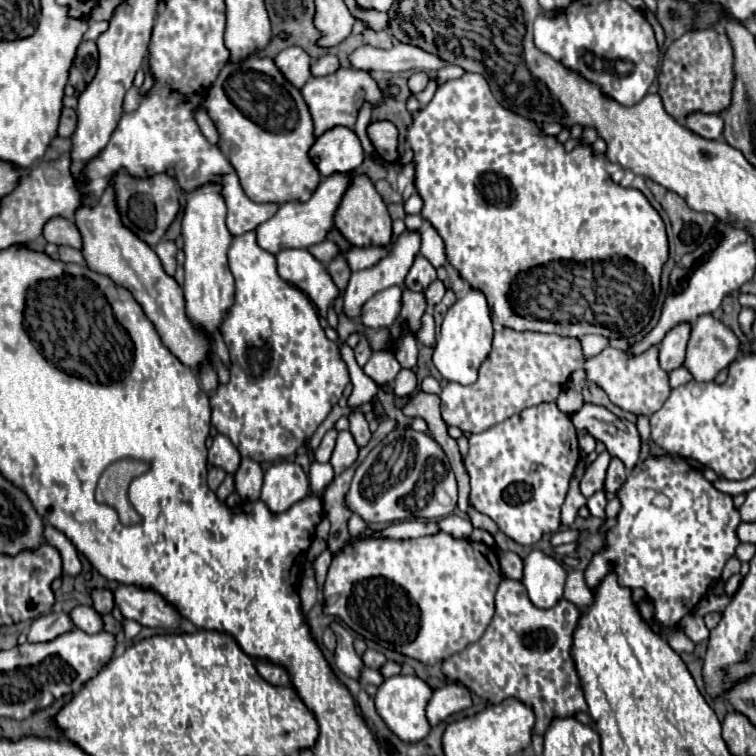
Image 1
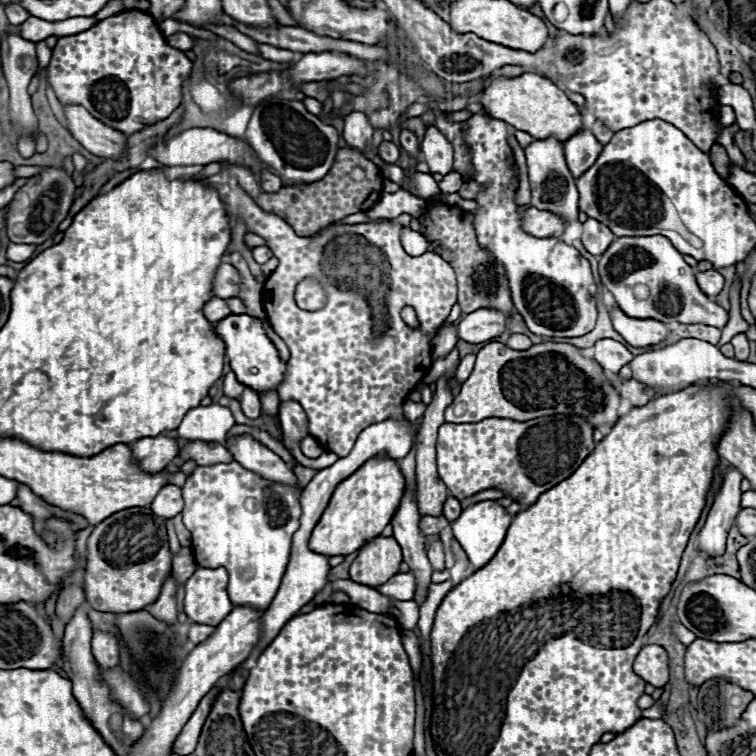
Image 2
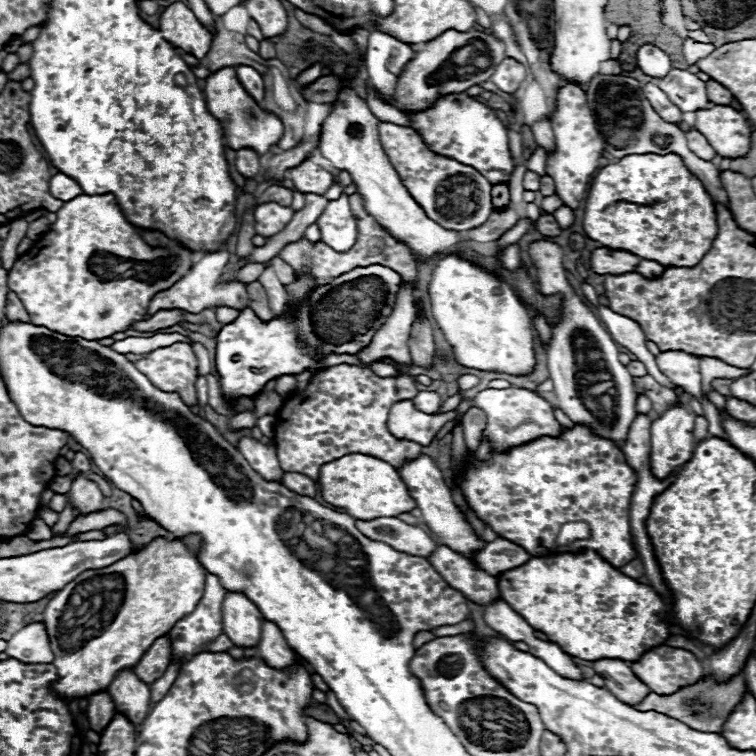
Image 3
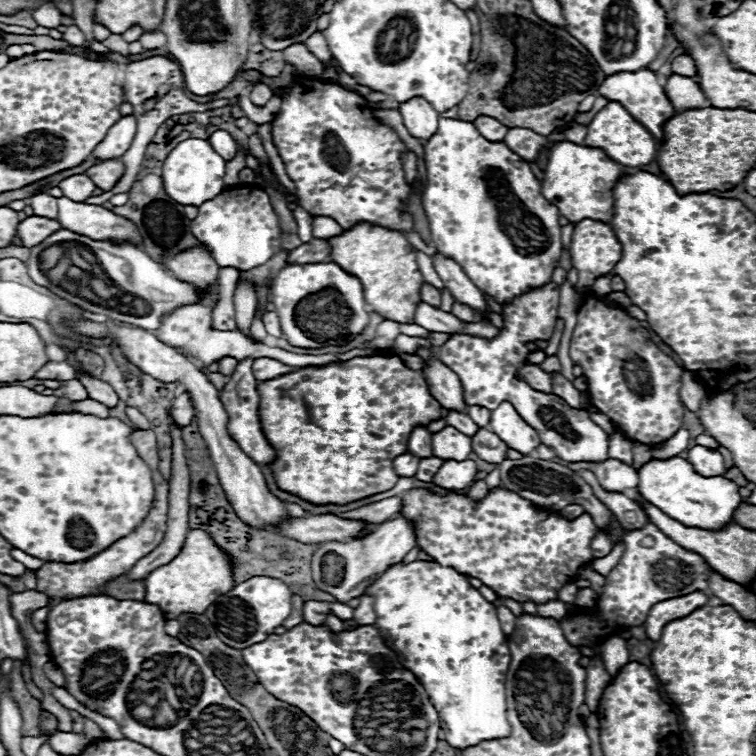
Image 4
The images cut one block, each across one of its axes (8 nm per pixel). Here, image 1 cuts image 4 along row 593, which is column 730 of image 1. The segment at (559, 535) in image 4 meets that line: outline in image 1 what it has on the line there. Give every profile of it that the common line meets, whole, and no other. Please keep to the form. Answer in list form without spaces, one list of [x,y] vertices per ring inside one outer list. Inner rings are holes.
[[[674,454],[648,456],[644,462],[636,464],[628,472],[626,482],[616,492],[616,496],[620,498],[622,508],[616,516],[616,526],[606,532],[606,546],[590,558],[584,570],[586,586],[594,592],[602,584],[602,580],[610,572],[614,572],[622,586],[644,588],[654,604],[654,616],[652,620],[648,620],[648,624],[656,634],[668,640],[670,632],[678,630],[680,620],[696,610],[698,602],[704,598],[710,584],[722,576],[724,564],[734,556],[734,550],[740,544],[736,536],[736,528],[742,522],[740,512],[734,506],[730,494],[716,490],[714,484],[708,482],[704,474],[696,470],[684,456],[674,456]],[[656,494],[666,494],[672,500],[668,510],[656,508],[652,504],[652,498]]]

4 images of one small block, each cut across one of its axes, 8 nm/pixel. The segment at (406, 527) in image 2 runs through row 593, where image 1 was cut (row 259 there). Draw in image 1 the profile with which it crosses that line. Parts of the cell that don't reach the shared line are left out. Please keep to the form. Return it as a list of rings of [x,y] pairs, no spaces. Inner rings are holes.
[[[418,254],[414,260],[414,266],[410,268],[410,272],[406,276],[406,282],[404,282],[406,288],[414,290],[414,292],[424,292],[428,288],[428,284],[434,280],[436,280],[434,266],[422,254]]]

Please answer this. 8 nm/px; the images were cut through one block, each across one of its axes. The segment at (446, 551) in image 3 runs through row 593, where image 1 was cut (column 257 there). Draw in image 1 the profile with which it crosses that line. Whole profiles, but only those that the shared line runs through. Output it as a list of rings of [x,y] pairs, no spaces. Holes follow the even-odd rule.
[[[242,458],[240,468],[234,474],[236,492],[244,500],[258,500],[260,488],[262,488],[262,482],[264,482],[262,478],[264,478],[264,470],[262,470],[260,462],[256,462],[252,458]]]

